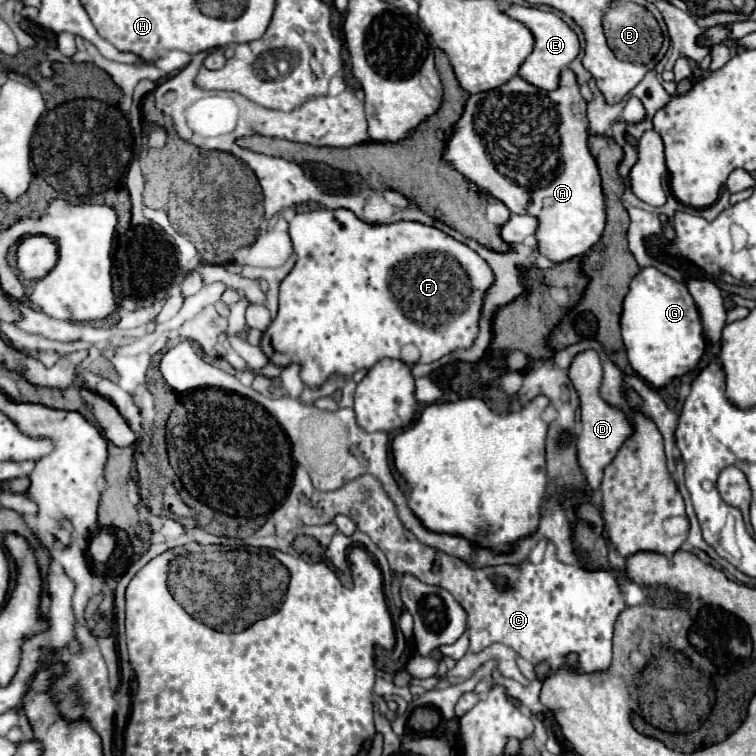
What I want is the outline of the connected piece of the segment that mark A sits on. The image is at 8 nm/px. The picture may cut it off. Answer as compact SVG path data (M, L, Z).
M571 69L561 73L557 91L531 87L531 83L517 75L495 91L469 97L465 113L445 149L445 157L465 179L503 201L511 213L535 215L539 219L539 253L561 263L587 253L599 241L605 227L603 187L599 183L599 167L595 167L595 157L587 147L587 137L587 101L581 97L577 77Z

